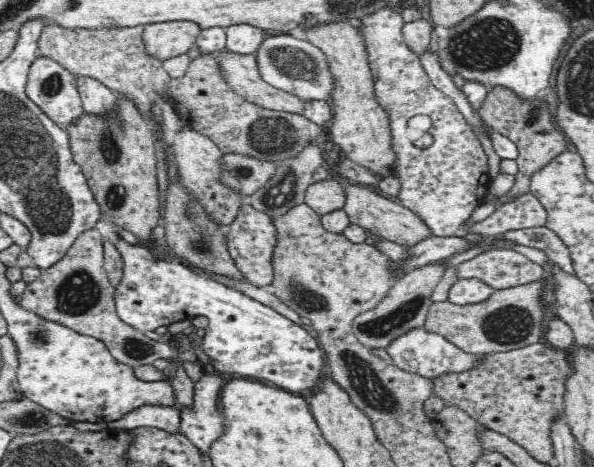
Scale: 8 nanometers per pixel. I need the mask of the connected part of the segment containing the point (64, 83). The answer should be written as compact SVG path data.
M39 56L34 59L31 67L29 67L29 73L27 73L25 93L35 105L43 110L43 113L49 116L51 121L60 126L65 123L73 123L84 111L77 91L77 84L75 84L75 75L51 58Z

